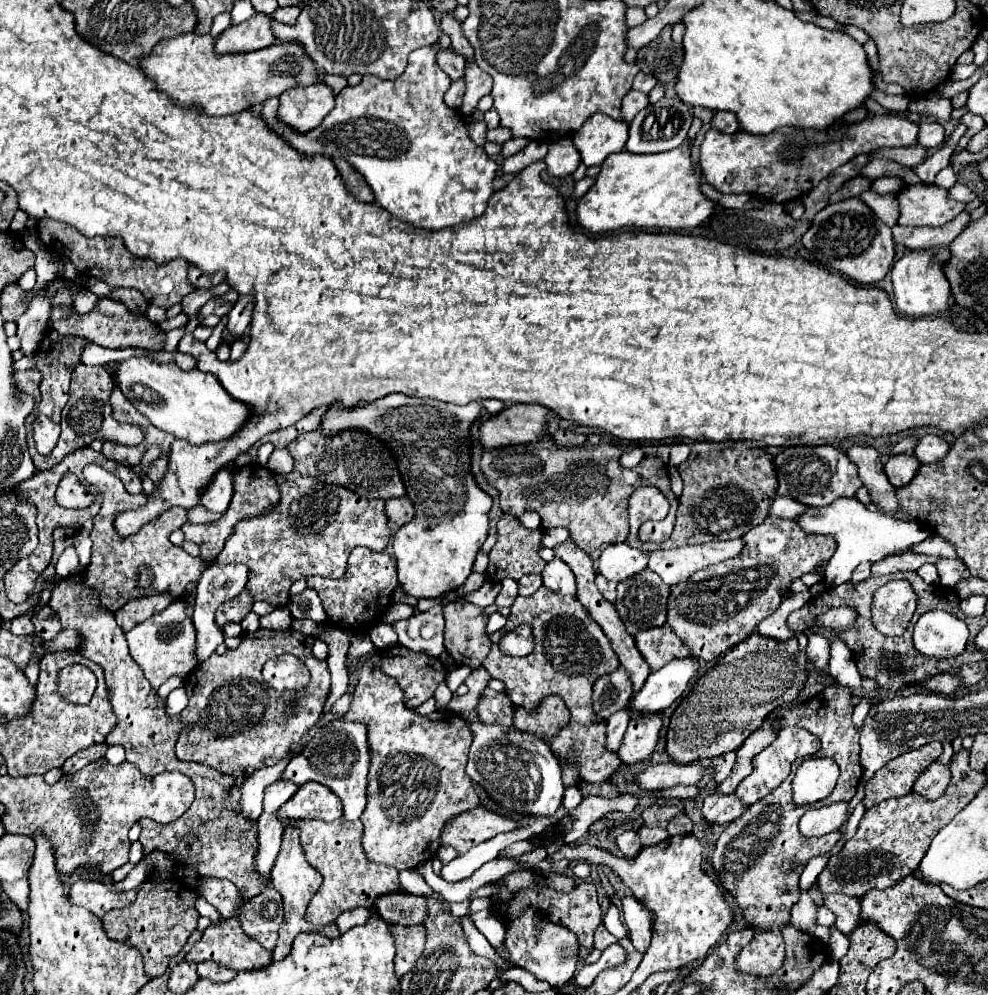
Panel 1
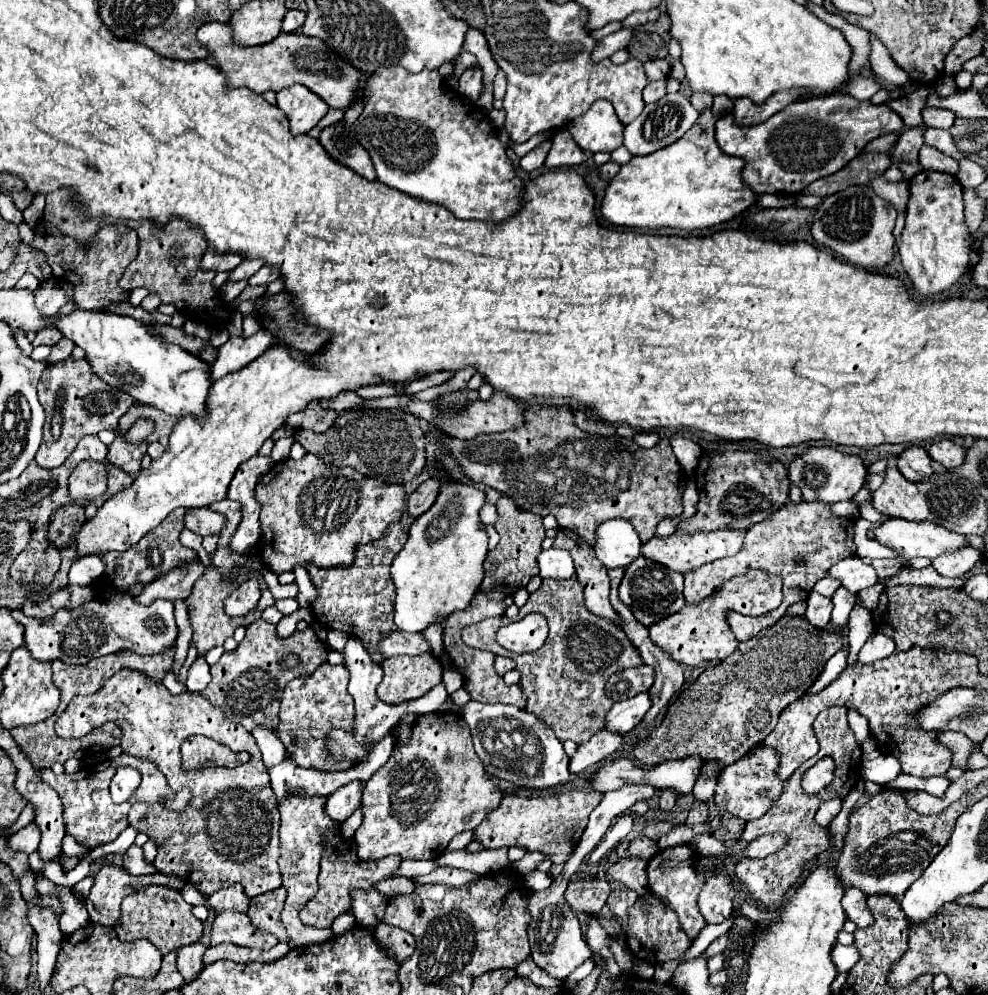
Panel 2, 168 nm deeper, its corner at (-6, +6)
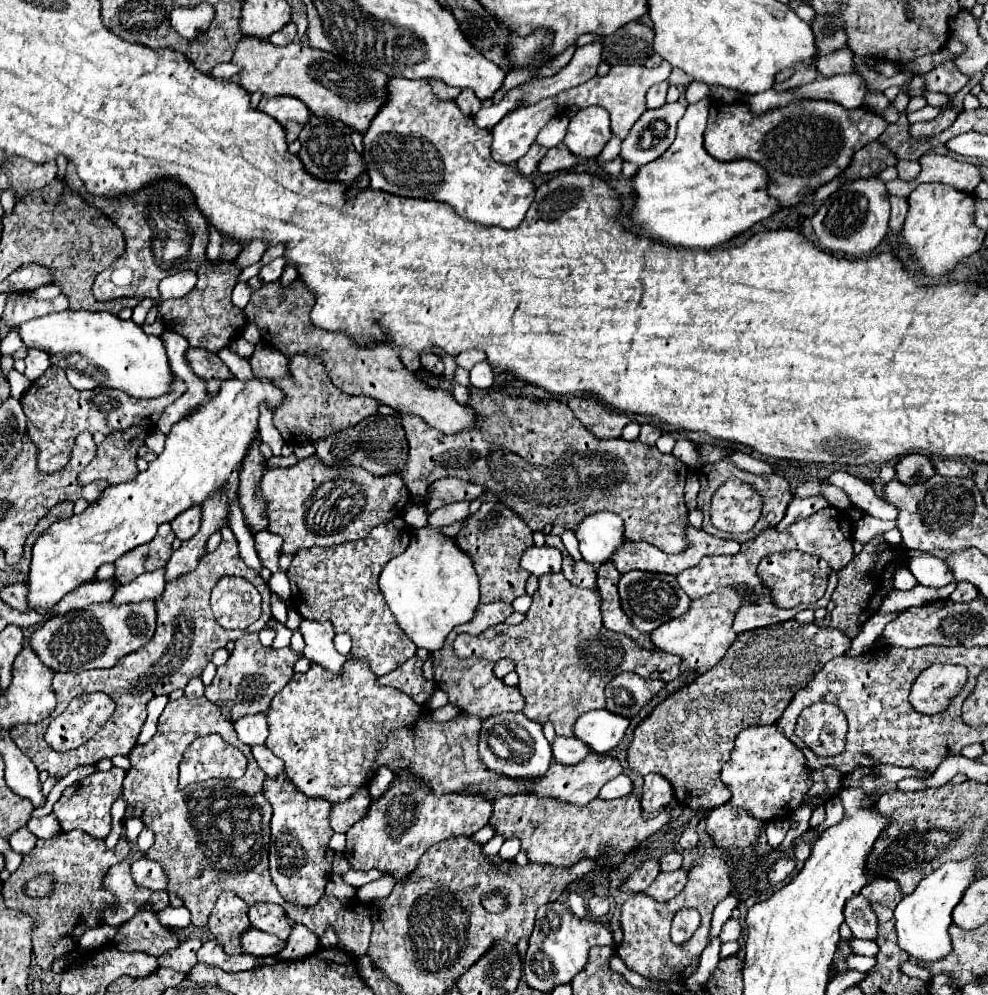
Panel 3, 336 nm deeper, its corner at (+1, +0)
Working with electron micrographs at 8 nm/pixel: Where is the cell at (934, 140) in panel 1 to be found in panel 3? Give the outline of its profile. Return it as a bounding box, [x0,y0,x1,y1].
[908,106,940,124]

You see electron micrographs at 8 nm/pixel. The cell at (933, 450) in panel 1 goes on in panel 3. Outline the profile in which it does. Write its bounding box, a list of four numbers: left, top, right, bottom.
[936,460,972,478]

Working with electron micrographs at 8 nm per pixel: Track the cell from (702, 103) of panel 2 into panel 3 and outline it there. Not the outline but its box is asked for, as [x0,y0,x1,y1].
[686,80,710,104]

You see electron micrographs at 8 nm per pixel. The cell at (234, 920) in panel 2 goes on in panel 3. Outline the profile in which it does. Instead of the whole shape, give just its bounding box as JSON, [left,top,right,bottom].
[242,928,286,958]

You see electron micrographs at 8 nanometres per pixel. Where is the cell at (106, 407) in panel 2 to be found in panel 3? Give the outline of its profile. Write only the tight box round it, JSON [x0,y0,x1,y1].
[20,366,186,474]

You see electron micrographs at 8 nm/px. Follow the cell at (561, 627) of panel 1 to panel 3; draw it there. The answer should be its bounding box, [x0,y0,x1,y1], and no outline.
[454,572,682,736]

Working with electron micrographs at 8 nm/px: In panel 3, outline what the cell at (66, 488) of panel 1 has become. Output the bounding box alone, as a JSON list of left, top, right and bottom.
[78,428,146,486]

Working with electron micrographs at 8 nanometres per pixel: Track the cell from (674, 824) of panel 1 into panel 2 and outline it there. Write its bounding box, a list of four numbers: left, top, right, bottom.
[659,790,675,812]

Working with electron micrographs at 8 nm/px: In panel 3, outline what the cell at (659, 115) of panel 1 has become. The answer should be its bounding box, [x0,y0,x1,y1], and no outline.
[622,102,686,166]

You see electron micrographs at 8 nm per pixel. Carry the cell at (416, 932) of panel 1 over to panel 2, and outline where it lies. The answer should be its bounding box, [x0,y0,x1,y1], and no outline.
[375,922,415,962]

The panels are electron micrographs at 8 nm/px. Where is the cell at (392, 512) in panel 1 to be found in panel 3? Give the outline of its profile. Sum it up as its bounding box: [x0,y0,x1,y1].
[426,478,486,512]

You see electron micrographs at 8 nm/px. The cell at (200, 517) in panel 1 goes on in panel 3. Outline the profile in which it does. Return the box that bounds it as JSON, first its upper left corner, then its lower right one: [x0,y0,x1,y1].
[10,528,272,778]

